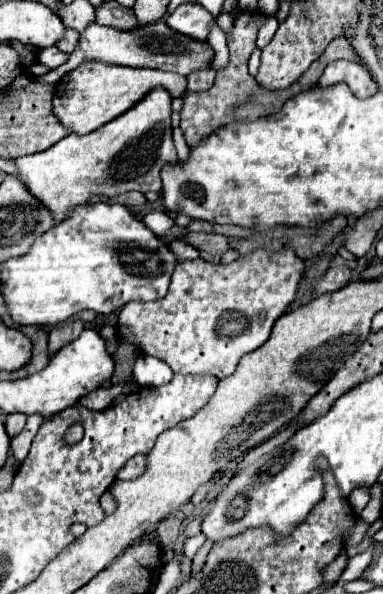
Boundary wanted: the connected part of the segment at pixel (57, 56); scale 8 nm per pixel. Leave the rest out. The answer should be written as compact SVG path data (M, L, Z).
M45 48L45 50L41 50L37 54L37 60L39 60L39 64L47 66L49 70L53 70L53 68L61 66L63 62L67 62L67 56L61 50L57 50L57 48Z

